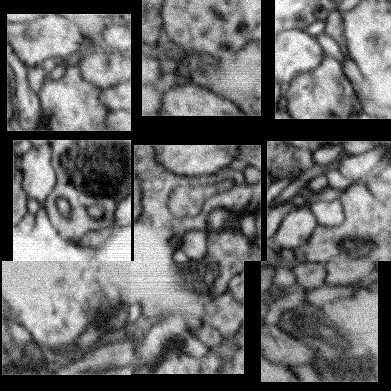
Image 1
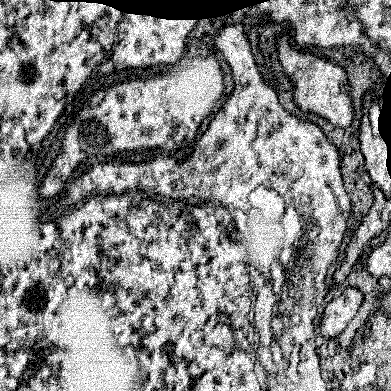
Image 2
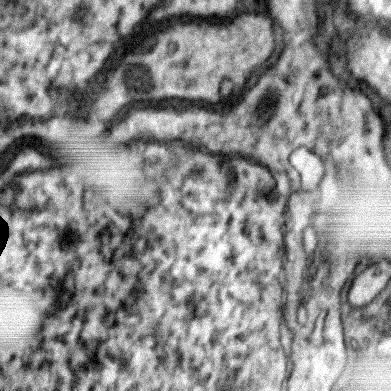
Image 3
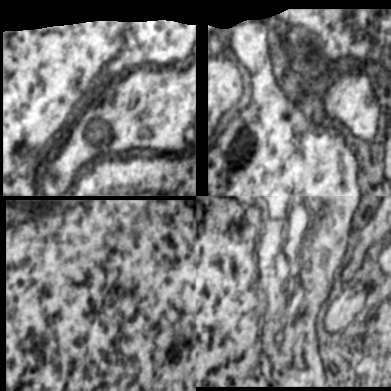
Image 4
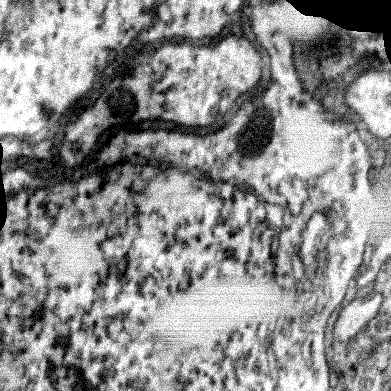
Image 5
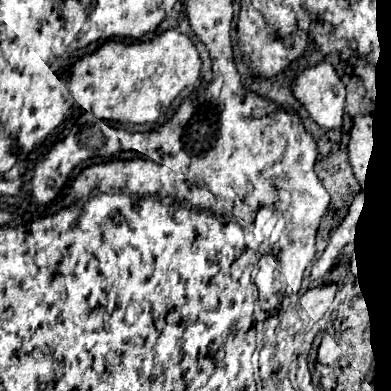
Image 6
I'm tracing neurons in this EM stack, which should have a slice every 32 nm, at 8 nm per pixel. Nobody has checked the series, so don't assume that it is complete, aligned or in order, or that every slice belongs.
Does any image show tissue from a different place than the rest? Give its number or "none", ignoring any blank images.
1

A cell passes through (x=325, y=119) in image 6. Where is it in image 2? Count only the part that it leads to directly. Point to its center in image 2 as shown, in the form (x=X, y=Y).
(x=322, y=88)

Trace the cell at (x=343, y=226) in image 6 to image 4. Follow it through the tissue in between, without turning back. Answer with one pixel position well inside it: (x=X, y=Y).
(x=385, y=220)

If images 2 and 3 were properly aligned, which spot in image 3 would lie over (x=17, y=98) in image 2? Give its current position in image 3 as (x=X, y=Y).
(x=69, y=36)

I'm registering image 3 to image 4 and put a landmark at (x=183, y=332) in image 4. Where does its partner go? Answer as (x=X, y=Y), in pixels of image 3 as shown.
(x=201, y=288)

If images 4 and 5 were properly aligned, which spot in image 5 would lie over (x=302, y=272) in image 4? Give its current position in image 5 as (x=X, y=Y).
(x=317, y=274)

